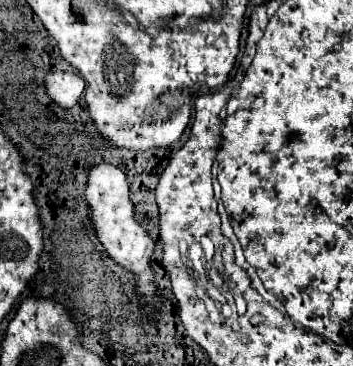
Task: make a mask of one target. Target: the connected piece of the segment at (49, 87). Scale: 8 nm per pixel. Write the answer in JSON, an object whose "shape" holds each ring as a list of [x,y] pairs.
{"shape":[[[48,70],[44,76],[44,84],[46,94],[64,110],[76,106],[84,92],[84,80],[74,72]]]}

